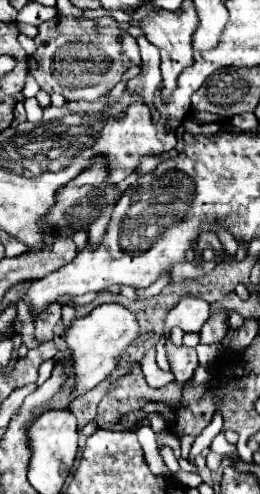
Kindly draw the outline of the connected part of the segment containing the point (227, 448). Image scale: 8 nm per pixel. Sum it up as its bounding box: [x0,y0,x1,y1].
[210,433,236,455]

